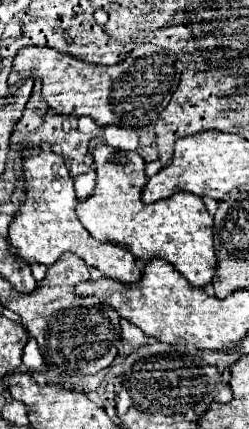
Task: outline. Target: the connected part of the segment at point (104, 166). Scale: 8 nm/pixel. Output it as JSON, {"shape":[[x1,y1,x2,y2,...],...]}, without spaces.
{"shape":[[97,145,93,151,97,185,93,195,77,205,77,217,97,241,115,243,129,249,135,259,149,263,163,259,171,263,197,289,205,289,213,281,213,217,207,213,201,197,193,193,177,193,161,203,145,205,141,193,147,183,146,163,135,151,119,151,109,145]]}

